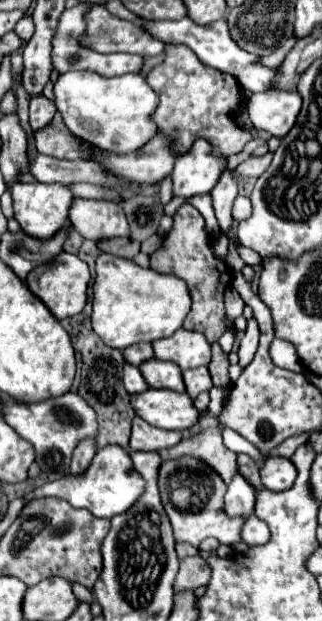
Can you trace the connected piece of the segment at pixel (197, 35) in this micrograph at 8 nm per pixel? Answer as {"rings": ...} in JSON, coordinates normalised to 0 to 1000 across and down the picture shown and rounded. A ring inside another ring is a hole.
{"rings":[[[562,29],[562,32],[543,32],[543,35],[469,35],[469,32],[444,32],[444,48],[457,55],[469,55],[475,61],[512,68],[512,71],[575,71],[587,74],[612,90],[618,97],[637,103],[637,106],[661,106],[686,116],[705,116],[736,126],[748,138],[773,142],[780,148],[823,148],[848,129],[848,119],[854,113],[842,110],[823,110],[811,103],[798,103],[798,90],[748,81],[724,61],[711,58],[711,45],[705,45],[705,32],[674,32],[661,39],[606,39],[599,32],[587,29]]]}

